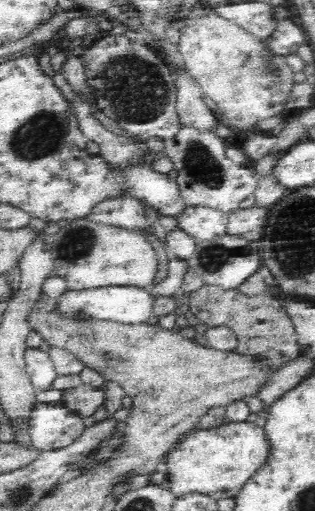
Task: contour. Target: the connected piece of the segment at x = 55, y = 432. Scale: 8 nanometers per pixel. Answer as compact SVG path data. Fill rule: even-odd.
M36 403L28 429L29 441L43 452L62 449L84 431L84 419L60 403Z

